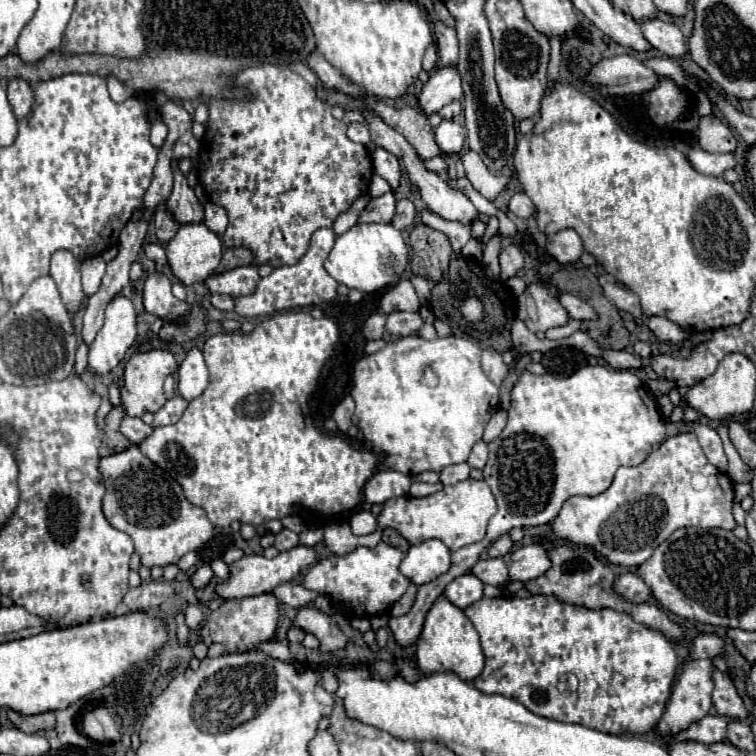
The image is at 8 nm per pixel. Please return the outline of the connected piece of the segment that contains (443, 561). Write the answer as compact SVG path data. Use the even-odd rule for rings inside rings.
M427 540L419 546L411 546L403 558L399 572L413 584L421 586L437 576L445 574L451 566L451 552L441 540Z

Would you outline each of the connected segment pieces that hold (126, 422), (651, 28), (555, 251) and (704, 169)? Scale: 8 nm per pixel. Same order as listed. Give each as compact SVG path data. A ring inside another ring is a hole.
M125 416L121 422L121 432L127 440L131 440L133 444L139 444L143 438L147 438L153 432L153 426L145 424L141 418Z
M643 18L643 22L637 24L643 30L647 42L651 42L651 46L659 52L671 58L681 58L683 54L687 54L687 38L673 22L663 22L659 18Z
M561 230L547 236L547 252L561 264L577 262L583 252L581 238L575 230Z
M695 146L687 152L687 160L701 174L717 176L717 178L721 178L727 168L735 168L733 154L709 154L709 152L701 150L699 146Z

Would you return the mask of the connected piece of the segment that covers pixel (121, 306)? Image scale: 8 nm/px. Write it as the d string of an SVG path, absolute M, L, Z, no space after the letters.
M117 296L107 304L105 324L89 348L87 370L97 376L109 374L137 338L135 306L129 298Z

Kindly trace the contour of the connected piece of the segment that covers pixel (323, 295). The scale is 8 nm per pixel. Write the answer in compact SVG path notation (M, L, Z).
M319 228L309 244L307 254L293 266L279 266L275 268L267 278L261 278L257 290L249 296L239 296L237 304L235 304L235 312L239 316L245 318L253 318L253 316L269 316L281 310L289 310L289 308L299 308L299 306L311 306L311 304L321 304L321 302L329 302L337 296L337 286L339 282L335 278L331 278L327 274L327 270L323 268L325 258L331 252L331 246L335 242L335 234L331 228Z

